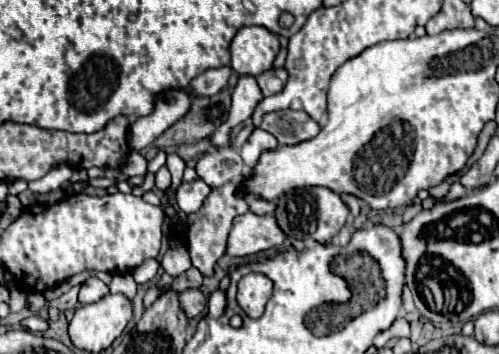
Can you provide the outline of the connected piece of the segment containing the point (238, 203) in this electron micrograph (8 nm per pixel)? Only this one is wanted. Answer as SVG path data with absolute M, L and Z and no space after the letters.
M245 168L241 178L235 178L231 182L227 182L221 188L215 188L207 200L203 202L201 210L197 214L189 214L187 216L187 248L191 254L191 262L193 266L203 274L203 276L213 276L215 264L225 256L227 252L227 236L233 228L233 222L237 216L249 212L247 208L247 192L245 192L245 182L253 176L253 170Z

